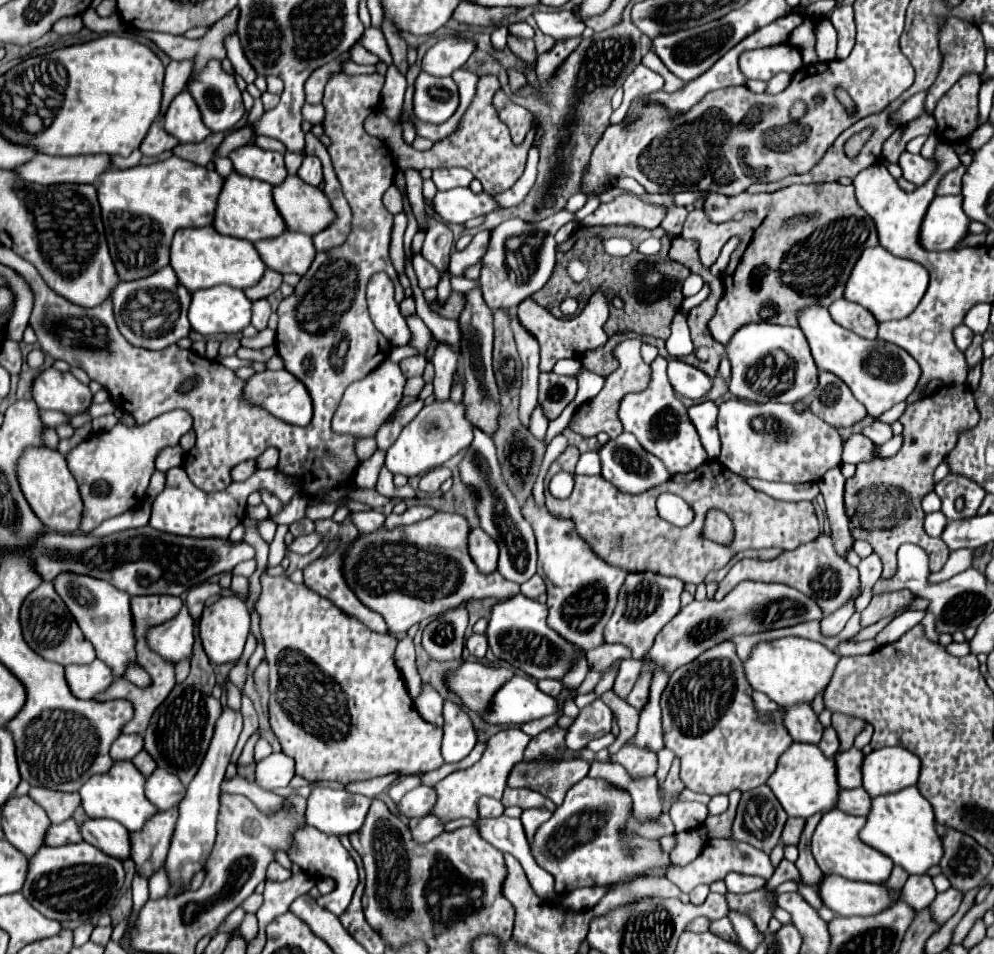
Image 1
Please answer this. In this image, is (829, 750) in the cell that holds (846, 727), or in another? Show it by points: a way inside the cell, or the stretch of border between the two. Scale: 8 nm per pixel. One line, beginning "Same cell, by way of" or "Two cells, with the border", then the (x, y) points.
Two cells, with the border (832, 726), (839, 735), (840, 751)

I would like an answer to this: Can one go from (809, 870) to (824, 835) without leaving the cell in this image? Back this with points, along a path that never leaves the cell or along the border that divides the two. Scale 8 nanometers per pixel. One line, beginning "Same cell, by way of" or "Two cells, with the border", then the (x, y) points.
Two cells, with the border (822, 874), (811, 852), (811, 838), (817, 824), (819, 824), (823, 817), (823, 813)

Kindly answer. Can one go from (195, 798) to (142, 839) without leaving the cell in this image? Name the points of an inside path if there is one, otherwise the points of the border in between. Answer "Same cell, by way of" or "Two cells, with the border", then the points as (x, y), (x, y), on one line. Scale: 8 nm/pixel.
Two cells, with the border (165, 865), (166, 857), (170, 848), (171, 838), (173, 837), (175, 826), (179, 817), (178, 805)

